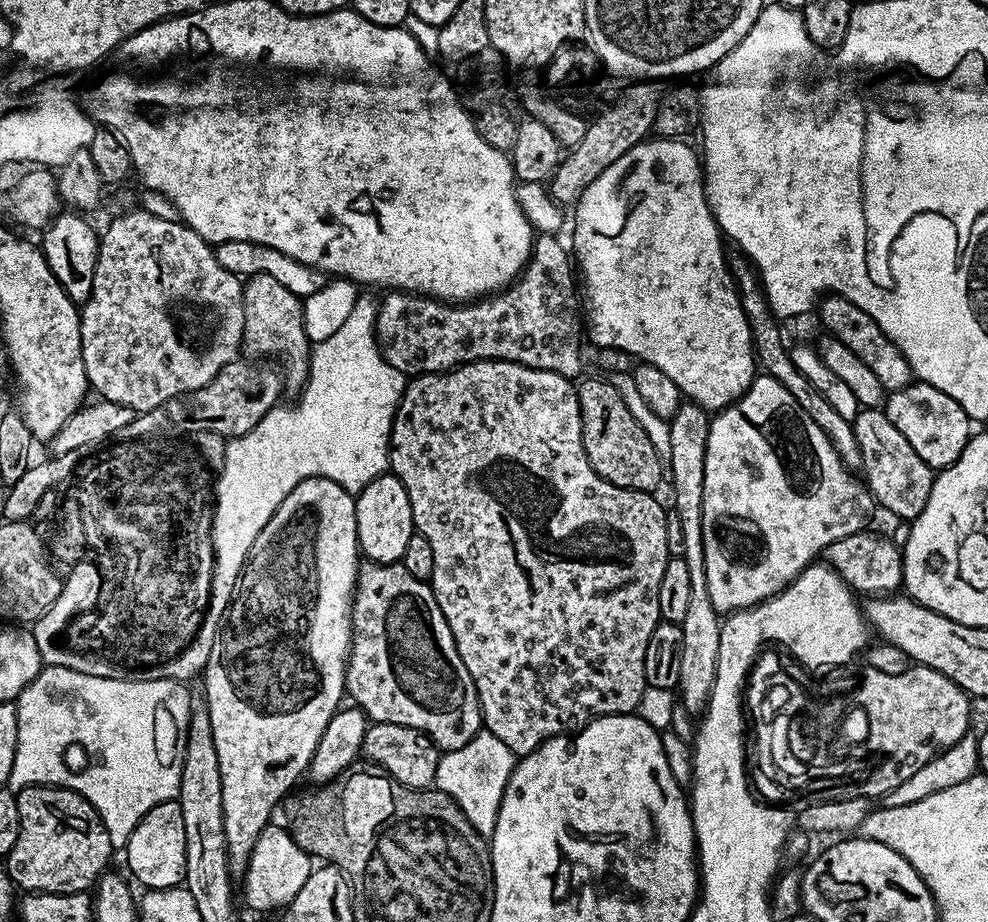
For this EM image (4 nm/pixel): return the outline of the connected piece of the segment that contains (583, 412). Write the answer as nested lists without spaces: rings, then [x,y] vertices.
[[[581,379],[576,389],[586,458],[606,482],[639,492],[652,492],[662,483],[658,450],[654,450],[650,438],[646,438],[646,430],[638,426],[638,418],[630,414],[630,406],[626,406],[611,379],[602,379],[605,380]]]

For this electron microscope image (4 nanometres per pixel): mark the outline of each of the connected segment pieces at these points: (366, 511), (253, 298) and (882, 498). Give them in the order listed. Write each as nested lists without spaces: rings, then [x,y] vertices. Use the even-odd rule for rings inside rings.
[[[385,474],[374,478],[355,497],[356,501],[356,538],[358,548],[374,564],[395,564],[403,561],[406,542],[414,535],[410,498],[406,486],[398,477]]]
[[[270,274],[249,276],[244,285],[244,343],[245,353],[256,358],[288,356],[288,372],[284,376],[285,389],[299,394],[308,380],[310,341],[304,329],[304,305],[301,297],[295,296]]]
[[[861,408],[854,421],[858,450],[862,450],[862,480],[873,501],[880,504],[888,512],[901,516],[905,522],[911,522],[922,514],[926,502],[930,498],[934,470],[918,454],[914,454],[914,446],[906,442],[899,432],[898,426],[890,422],[890,418],[880,408]]]

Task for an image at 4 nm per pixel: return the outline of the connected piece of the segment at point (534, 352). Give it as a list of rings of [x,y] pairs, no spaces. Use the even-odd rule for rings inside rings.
[[[556,234],[537,235],[532,258],[516,283],[475,302],[453,304],[433,300],[431,296],[389,291],[380,301],[376,320],[376,338],[386,362],[404,372],[408,378],[425,376],[428,372],[451,372],[462,364],[473,364],[479,360],[509,360],[538,370],[550,370],[559,376],[579,377],[584,368],[584,356],[580,353],[582,300],[578,295],[578,276],[574,271],[573,257],[566,244],[564,249],[560,238]]]

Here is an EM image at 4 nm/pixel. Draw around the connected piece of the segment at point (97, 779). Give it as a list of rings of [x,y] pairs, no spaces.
[[[45,665],[34,682],[20,692],[16,699],[16,717],[18,718],[18,742],[16,743],[14,766],[8,775],[7,787],[18,793],[22,789],[35,784],[46,784],[49,787],[69,788],[86,798],[94,806],[103,825],[106,826],[113,849],[122,850],[128,845],[128,838],[134,827],[150,809],[163,801],[177,799],[181,788],[182,766],[184,765],[185,746],[188,744],[189,718],[192,714],[194,701],[187,690],[188,686],[179,680],[154,679],[148,681],[122,681],[98,678],[96,676],[74,671],[66,667]]]

